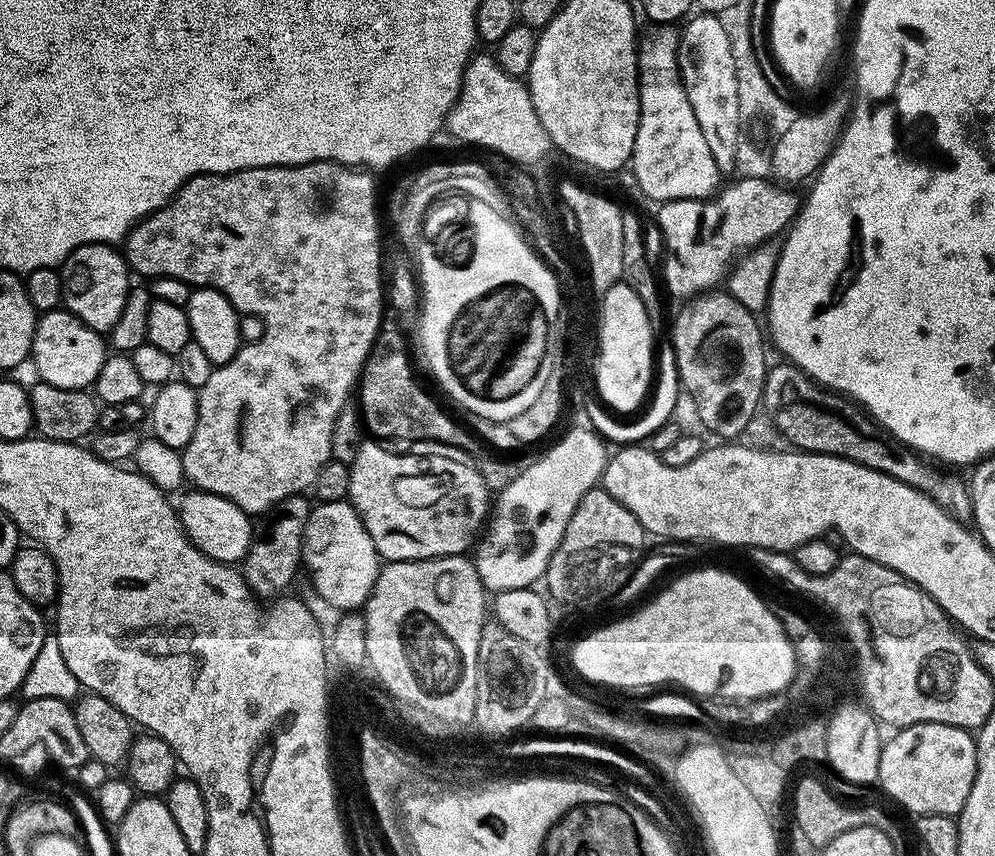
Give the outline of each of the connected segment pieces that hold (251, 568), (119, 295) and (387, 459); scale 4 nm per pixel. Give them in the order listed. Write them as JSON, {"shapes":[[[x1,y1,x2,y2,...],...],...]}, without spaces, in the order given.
{"shapes":[[[301,494,291,496,278,506,278,512,284,517,273,528,264,532,264,540,257,539,242,561,242,574,253,595,259,599,270,600,279,597,294,580,303,563,303,544,305,526,313,505,308,504,309,497]],[[83,244,75,248,59,269,64,283,63,307,73,312,86,326,101,334,111,333,114,322,122,315,130,287,130,269,125,257,106,244]],[[366,442,358,450,358,458,354,458,350,465,348,500,359,514,366,533,373,539,376,555,384,562,465,555,477,543,485,527,484,519,490,516,490,491,482,475,471,463,463,464,448,456,403,456,388,448,391,447,380,442]]]}

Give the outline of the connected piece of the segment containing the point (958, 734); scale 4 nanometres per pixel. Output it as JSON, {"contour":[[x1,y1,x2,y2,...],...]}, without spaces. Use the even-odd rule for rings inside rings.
{"contour":[[926,722,911,724,891,734,880,750,879,787,884,787,886,795,893,796,912,814,959,817,970,786,974,786,976,741,973,733,967,728]]}

